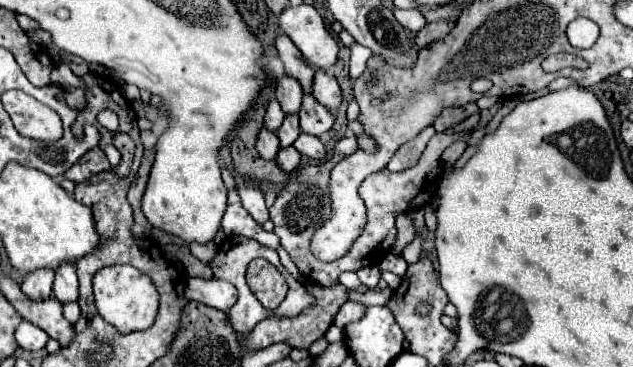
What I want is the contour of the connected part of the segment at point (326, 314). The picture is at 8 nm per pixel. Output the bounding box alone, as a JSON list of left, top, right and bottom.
[248,283,350,349]

